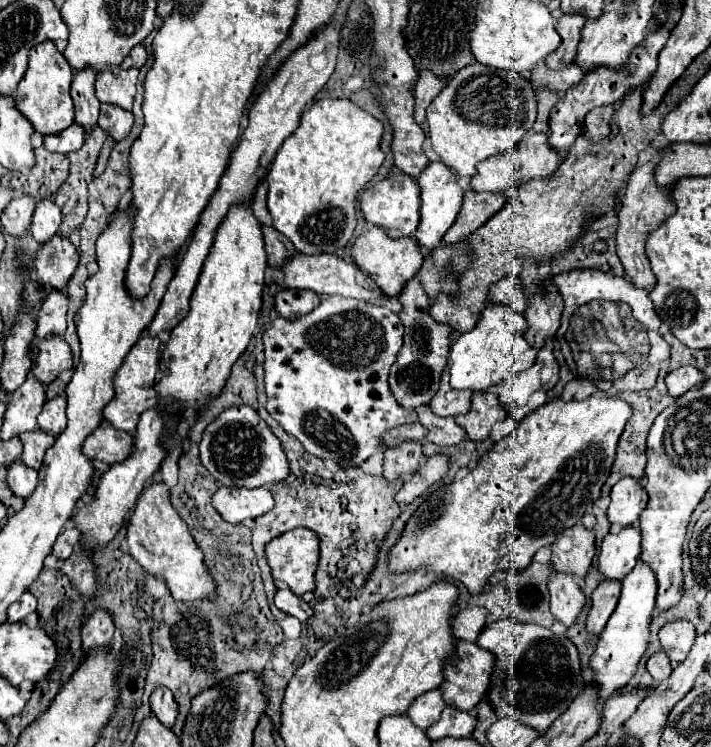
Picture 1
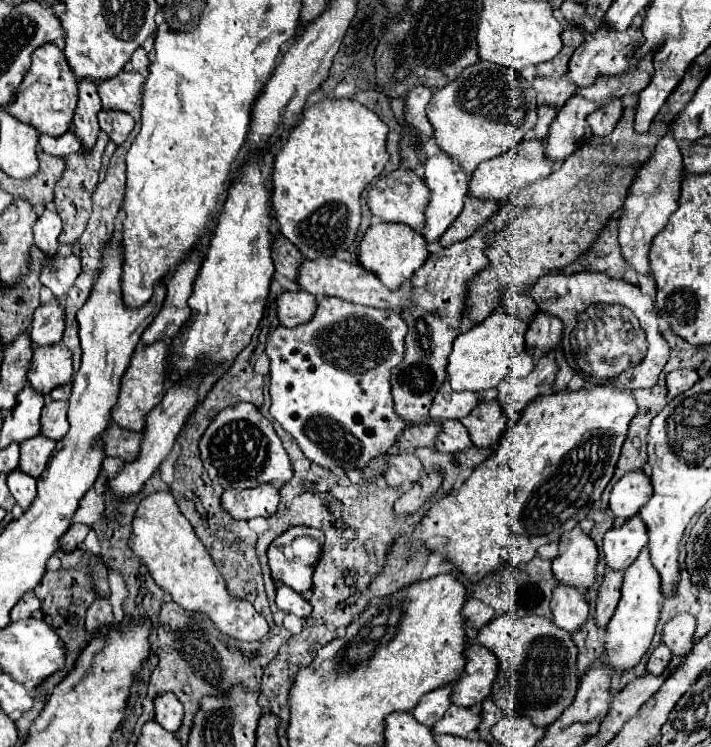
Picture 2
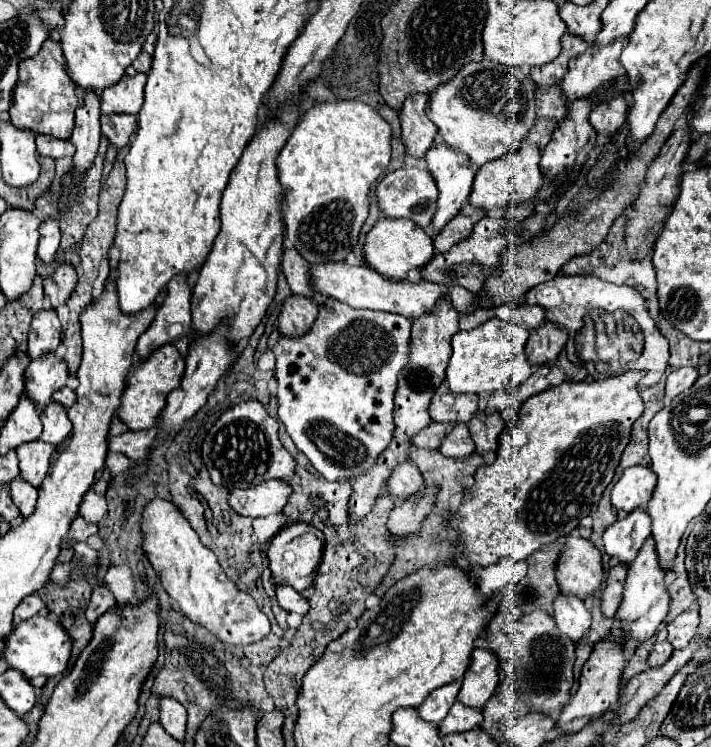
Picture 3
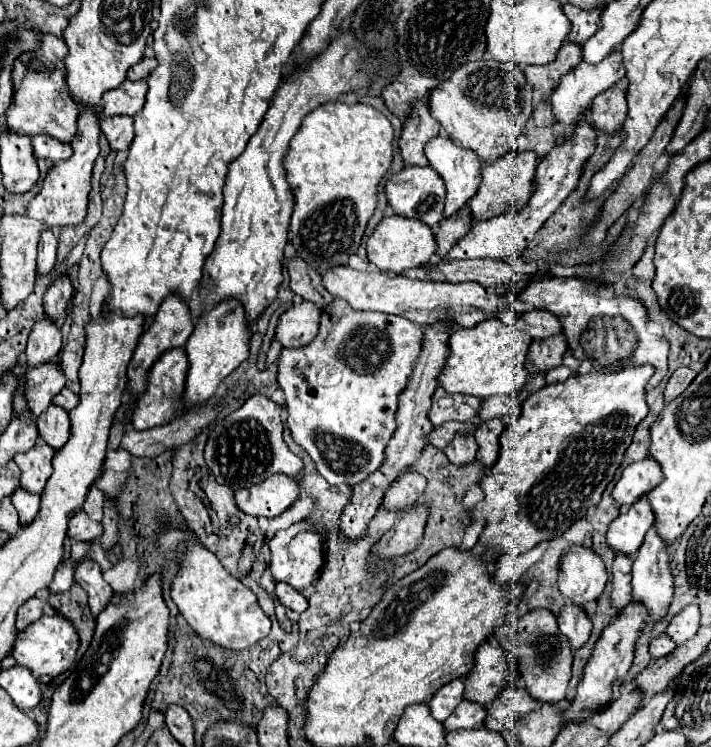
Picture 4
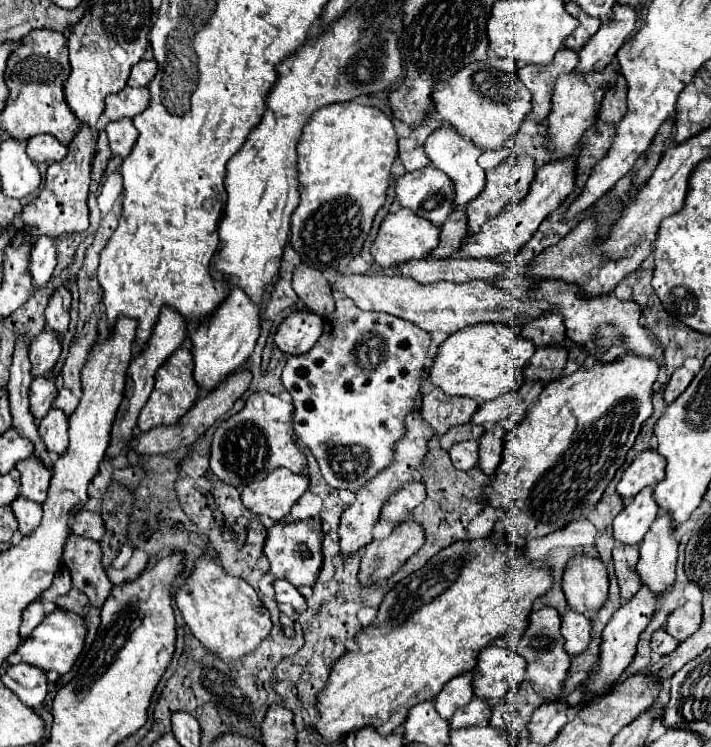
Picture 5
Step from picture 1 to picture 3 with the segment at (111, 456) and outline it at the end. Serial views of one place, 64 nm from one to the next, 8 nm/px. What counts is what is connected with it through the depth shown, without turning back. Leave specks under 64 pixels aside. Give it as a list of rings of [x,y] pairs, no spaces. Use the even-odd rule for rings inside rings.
[[[160,428],[140,430],[140,432],[124,432],[120,436],[110,436],[110,452],[122,452],[134,462],[144,462],[152,452],[154,438],[160,434]]]

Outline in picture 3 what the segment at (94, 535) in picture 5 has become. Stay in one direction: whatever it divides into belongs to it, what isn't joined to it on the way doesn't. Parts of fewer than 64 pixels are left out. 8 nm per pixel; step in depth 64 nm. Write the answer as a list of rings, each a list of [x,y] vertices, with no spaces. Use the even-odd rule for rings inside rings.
[[[76,516],[68,530],[68,542],[82,542],[92,534],[98,534],[98,526],[86,522],[82,516]]]

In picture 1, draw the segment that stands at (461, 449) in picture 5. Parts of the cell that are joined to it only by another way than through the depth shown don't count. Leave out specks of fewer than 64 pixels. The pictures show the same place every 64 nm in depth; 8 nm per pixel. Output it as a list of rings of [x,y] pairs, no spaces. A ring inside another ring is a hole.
[[[420,408],[418,412],[418,420],[422,426],[428,428],[428,436],[426,440],[434,442],[440,448],[448,448],[448,446],[458,446],[460,442],[466,440],[466,432],[464,428],[460,428],[454,418],[440,418],[440,416],[432,416],[430,408]]]

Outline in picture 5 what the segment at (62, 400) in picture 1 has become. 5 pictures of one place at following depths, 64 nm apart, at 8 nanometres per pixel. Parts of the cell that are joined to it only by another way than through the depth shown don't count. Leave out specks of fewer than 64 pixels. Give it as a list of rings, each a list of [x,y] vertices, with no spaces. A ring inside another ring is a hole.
[[[52,408],[44,420],[38,424],[40,438],[46,444],[46,448],[58,456],[64,456],[68,450],[68,418],[62,410]]]

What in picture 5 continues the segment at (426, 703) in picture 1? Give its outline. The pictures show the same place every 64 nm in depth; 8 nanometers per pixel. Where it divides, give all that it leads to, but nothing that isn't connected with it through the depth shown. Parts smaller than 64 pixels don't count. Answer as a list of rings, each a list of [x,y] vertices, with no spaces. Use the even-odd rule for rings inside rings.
[[[464,672],[456,678],[452,678],[442,692],[436,696],[436,710],[442,718],[450,720],[452,714],[466,706],[474,698],[474,686],[472,686],[472,672]]]

